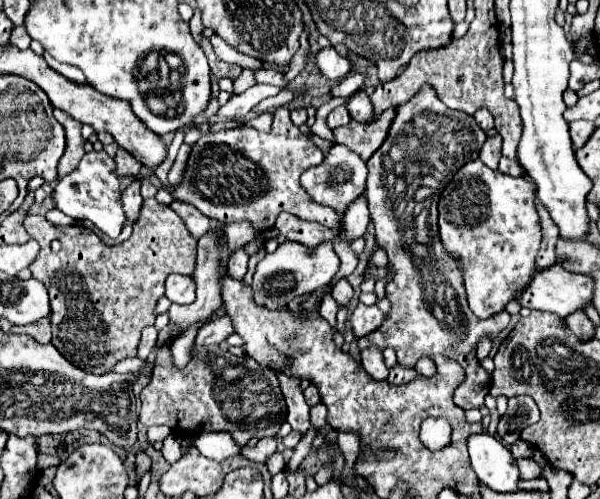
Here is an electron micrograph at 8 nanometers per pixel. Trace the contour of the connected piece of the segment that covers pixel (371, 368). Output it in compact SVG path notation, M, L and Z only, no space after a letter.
M371 345L369 349L363 349L361 351L361 365L363 369L377 381L381 379L387 379L387 367L385 367L385 361L383 361L383 351L379 351L379 347Z

